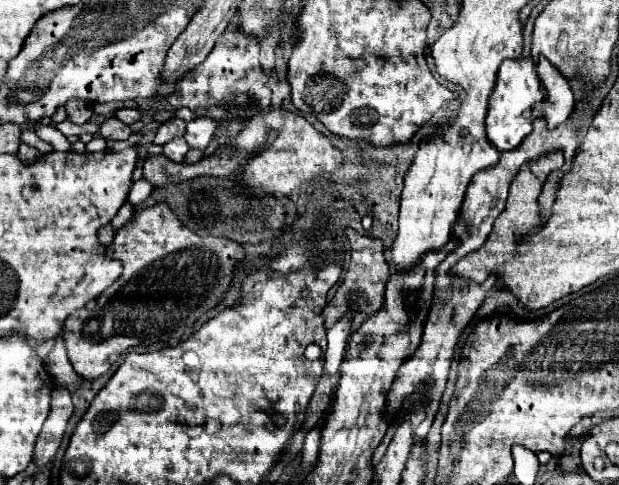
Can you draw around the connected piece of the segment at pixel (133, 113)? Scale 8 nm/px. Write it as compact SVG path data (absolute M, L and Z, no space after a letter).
M118 109L118 111L114 111L114 117L120 119L122 123L130 125L130 123L134 123L134 121L140 119L140 113L136 109Z

